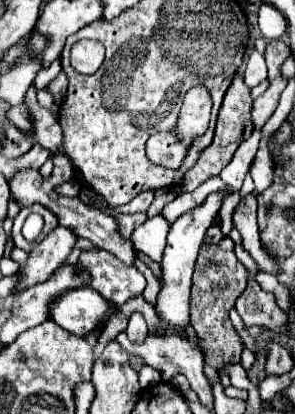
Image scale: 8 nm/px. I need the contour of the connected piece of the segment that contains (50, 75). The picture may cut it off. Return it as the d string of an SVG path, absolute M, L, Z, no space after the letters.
M56 59L47 69L41 70L38 73L38 76L34 80L34 86L36 88L46 87L61 71L60 60Z

